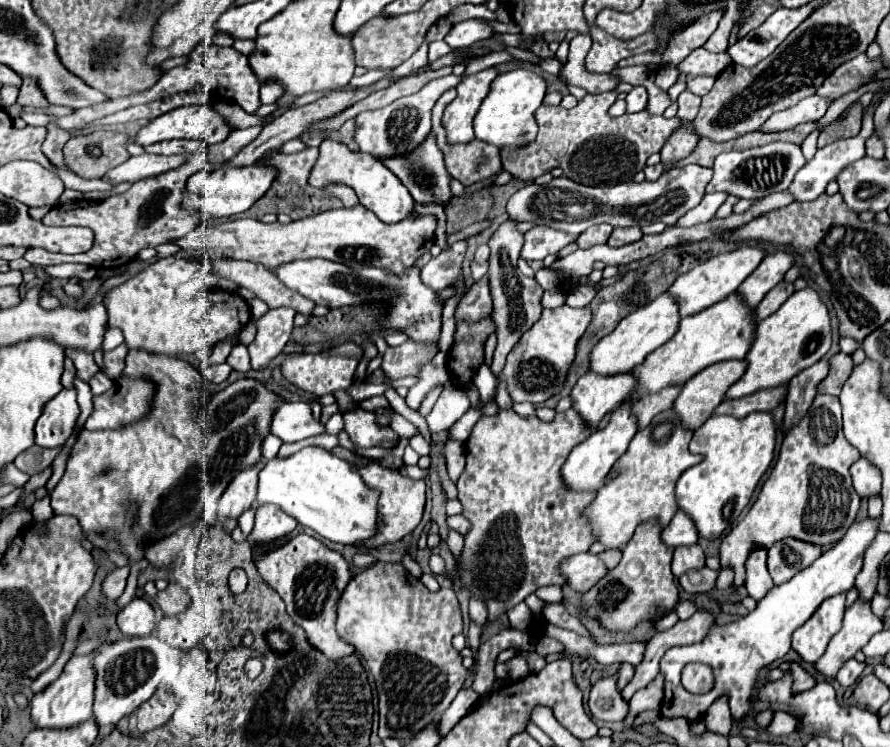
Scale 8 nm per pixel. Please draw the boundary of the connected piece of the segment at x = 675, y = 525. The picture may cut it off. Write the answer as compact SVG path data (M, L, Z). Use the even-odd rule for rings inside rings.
M677 512L669 526L663 528L661 540L669 548L681 548L681 546L693 546L697 544L699 536L695 532L695 524L691 518L687 518L685 512Z

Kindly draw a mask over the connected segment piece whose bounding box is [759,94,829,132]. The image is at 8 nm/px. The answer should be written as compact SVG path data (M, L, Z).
M817 94L805 98L803 102L783 110L783 112L775 112L775 116L771 116L763 128L759 128L761 132L771 132L771 130L787 130L793 128L797 124L803 122L817 122L819 118L823 118L823 114L827 112L827 102L823 98L819 98Z

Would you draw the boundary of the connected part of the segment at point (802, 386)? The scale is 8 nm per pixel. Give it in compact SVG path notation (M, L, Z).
M819 360L813 366L805 368L799 372L787 388L787 408L785 408L785 418L783 418L783 430L789 432L793 424L797 424L807 410L811 408L811 402L815 398L815 386L827 376L827 360Z

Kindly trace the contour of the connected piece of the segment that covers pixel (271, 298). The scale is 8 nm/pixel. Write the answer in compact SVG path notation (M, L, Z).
M215 258L211 262L213 274L227 278L235 282L241 288L251 290L257 298L261 298L269 308L279 308L279 306L291 306L297 312L311 316L315 304L307 300L305 296L299 296L297 292L287 290L275 274L265 268L263 264L247 262L247 260L233 260L233 258Z

